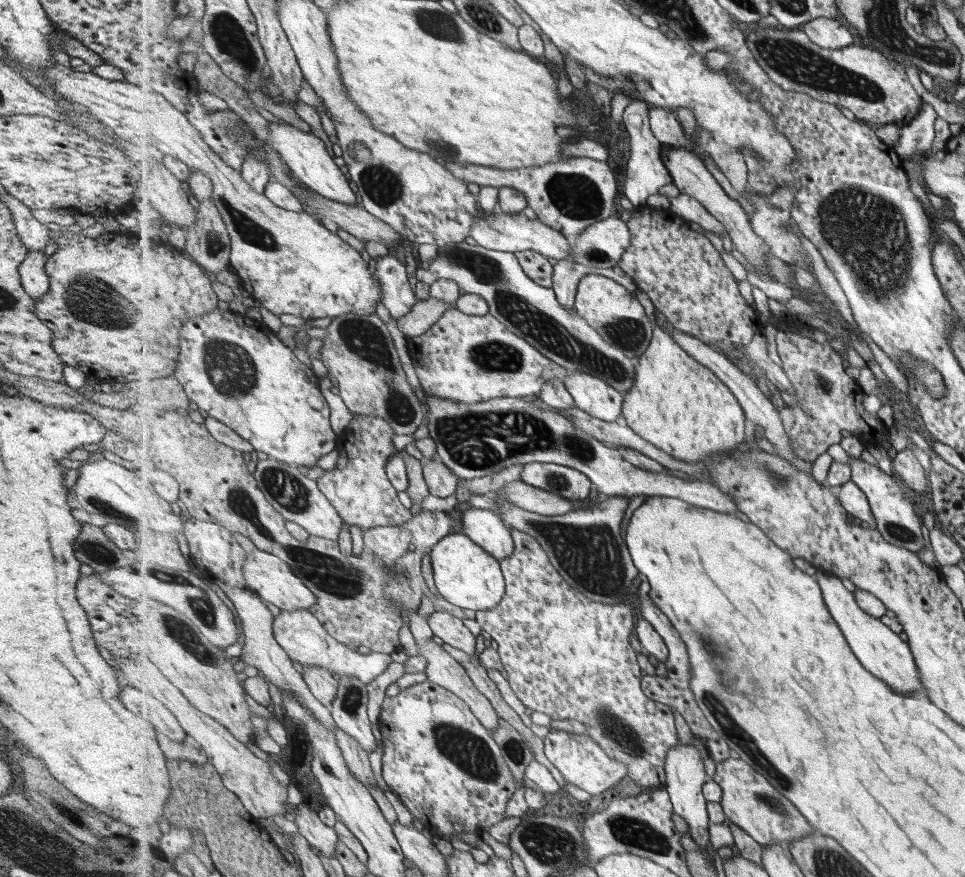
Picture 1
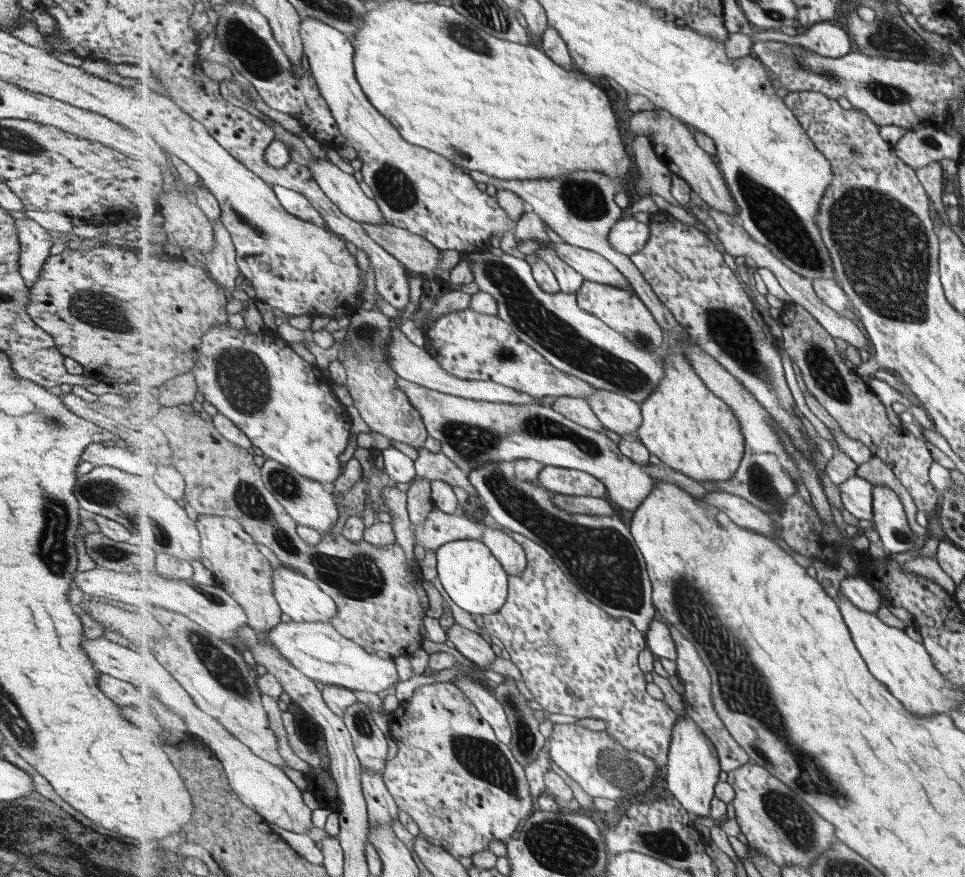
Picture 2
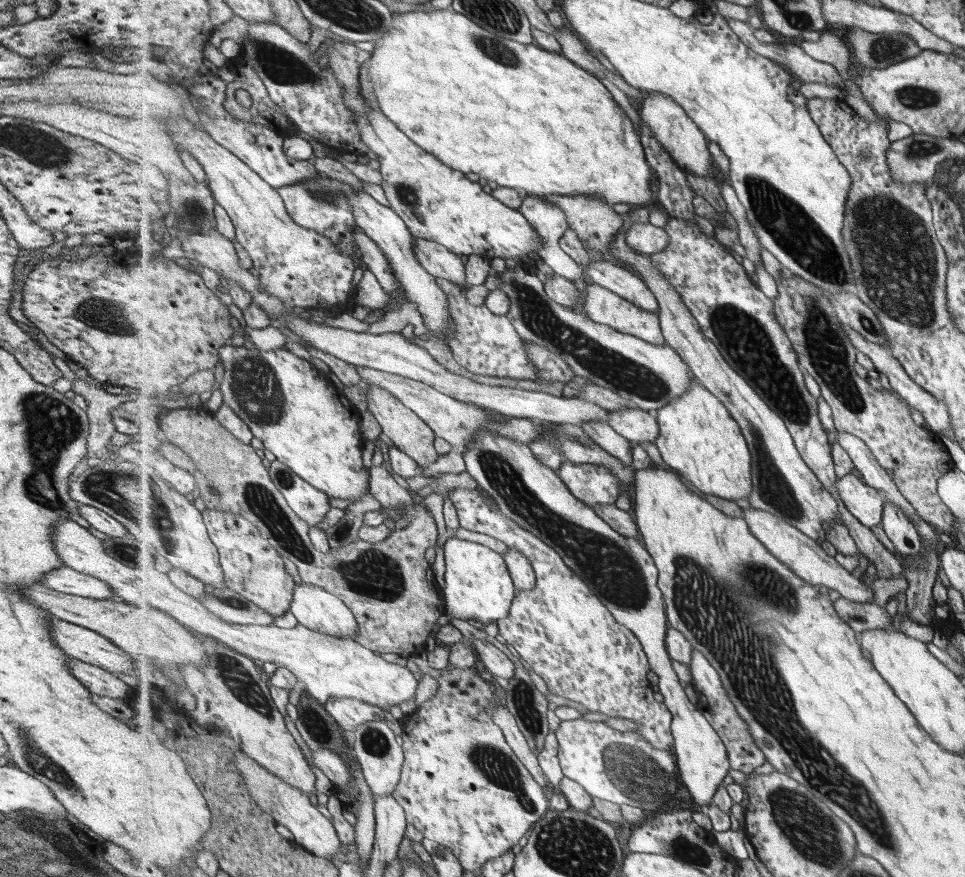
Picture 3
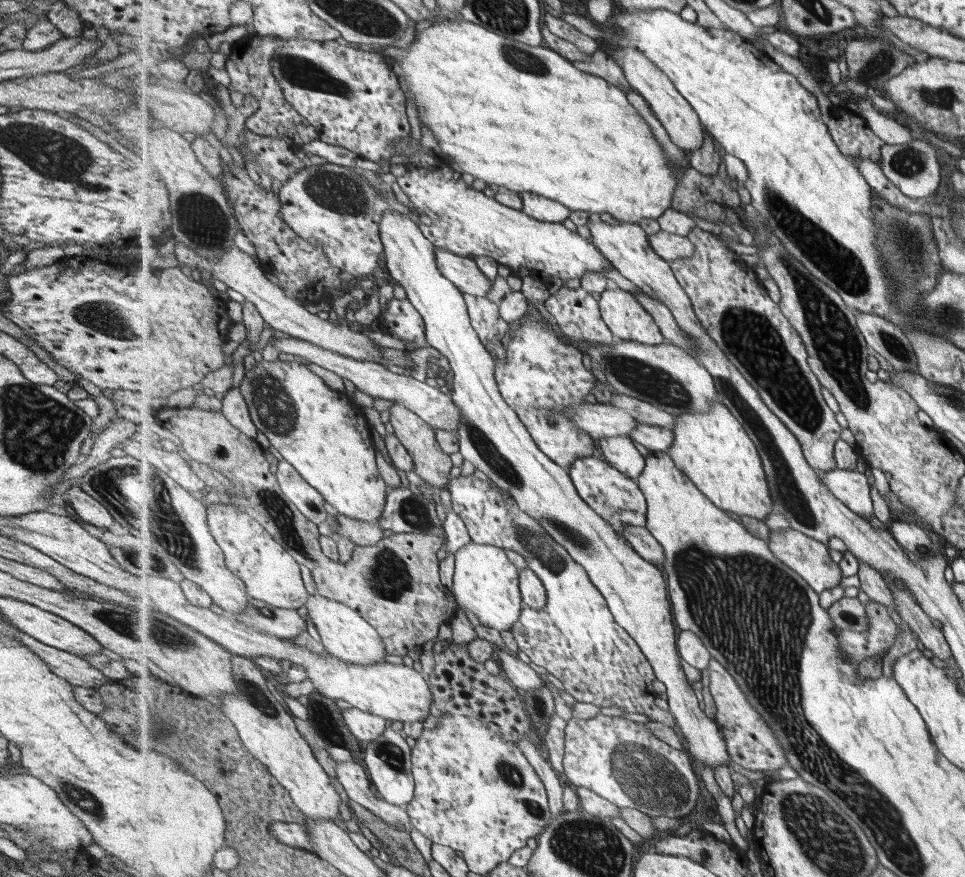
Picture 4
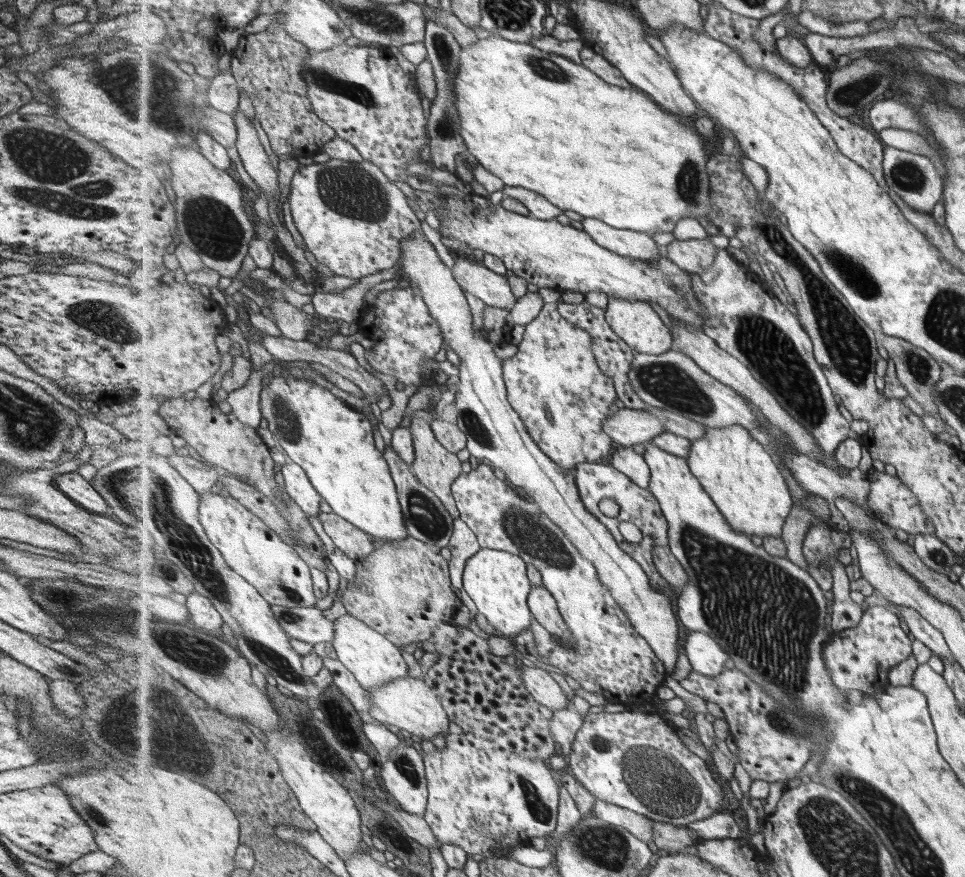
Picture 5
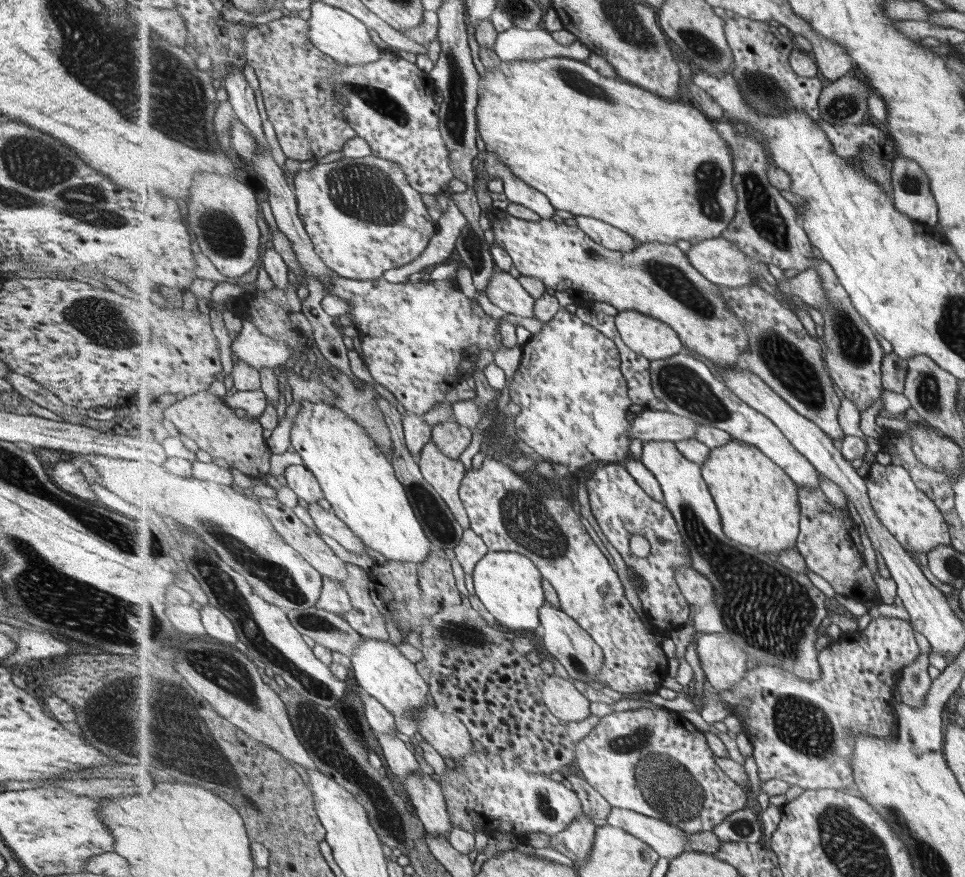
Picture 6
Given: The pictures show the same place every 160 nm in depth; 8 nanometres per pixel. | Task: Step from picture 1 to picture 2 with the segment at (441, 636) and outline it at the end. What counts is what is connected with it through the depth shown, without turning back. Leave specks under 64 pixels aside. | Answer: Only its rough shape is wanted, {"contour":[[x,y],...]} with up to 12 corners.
{"contour":[[454,623],[445,640],[477,667],[497,654],[485,635]]}

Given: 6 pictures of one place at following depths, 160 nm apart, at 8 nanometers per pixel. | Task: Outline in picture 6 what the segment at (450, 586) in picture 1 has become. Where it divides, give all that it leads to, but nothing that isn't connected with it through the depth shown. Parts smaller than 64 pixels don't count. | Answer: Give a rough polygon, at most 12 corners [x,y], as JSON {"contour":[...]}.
{"contour":[[495,552],[474,589],[510,630],[542,626],[543,573],[528,554]]}

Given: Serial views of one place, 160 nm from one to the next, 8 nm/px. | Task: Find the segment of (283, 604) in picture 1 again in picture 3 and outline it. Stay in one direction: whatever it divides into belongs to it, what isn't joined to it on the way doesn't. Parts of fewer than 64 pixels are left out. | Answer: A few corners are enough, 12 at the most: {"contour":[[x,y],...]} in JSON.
{"contour":[[296,584],[290,612],[311,630],[355,639],[350,606]]}

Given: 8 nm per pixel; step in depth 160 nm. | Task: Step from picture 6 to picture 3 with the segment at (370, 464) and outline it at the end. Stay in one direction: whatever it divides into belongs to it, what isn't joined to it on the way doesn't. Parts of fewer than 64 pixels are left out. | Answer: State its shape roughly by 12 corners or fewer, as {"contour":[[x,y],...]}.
{"contour":[[219,349],[219,389],[271,458],[370,494],[359,411],[293,352]]}

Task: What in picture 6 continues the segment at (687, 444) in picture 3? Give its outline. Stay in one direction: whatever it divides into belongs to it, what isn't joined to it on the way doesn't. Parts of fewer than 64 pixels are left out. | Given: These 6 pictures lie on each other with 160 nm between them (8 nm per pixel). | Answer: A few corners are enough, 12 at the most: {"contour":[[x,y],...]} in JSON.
{"contour":[[734,439],[703,478],[731,540],[772,557],[797,546],[800,488]]}

